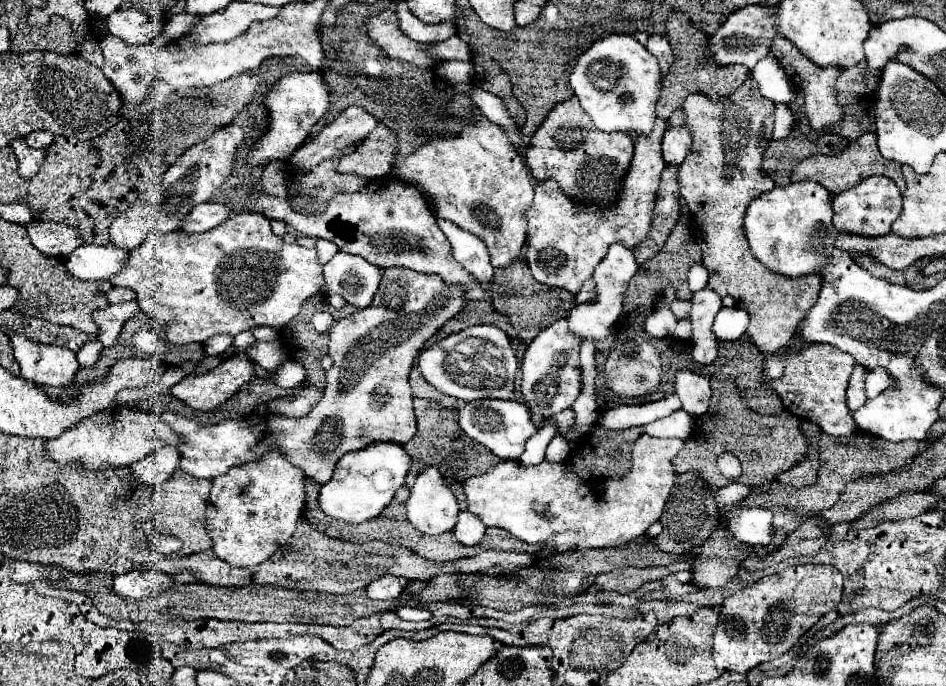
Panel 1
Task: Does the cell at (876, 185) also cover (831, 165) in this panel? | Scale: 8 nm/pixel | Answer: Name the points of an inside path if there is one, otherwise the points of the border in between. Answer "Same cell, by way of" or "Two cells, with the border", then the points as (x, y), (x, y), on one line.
Two cells, with the border (834, 195), (851, 190), (852, 187), (858, 186), (864, 179), (876, 175), (890, 178), (902, 193)

